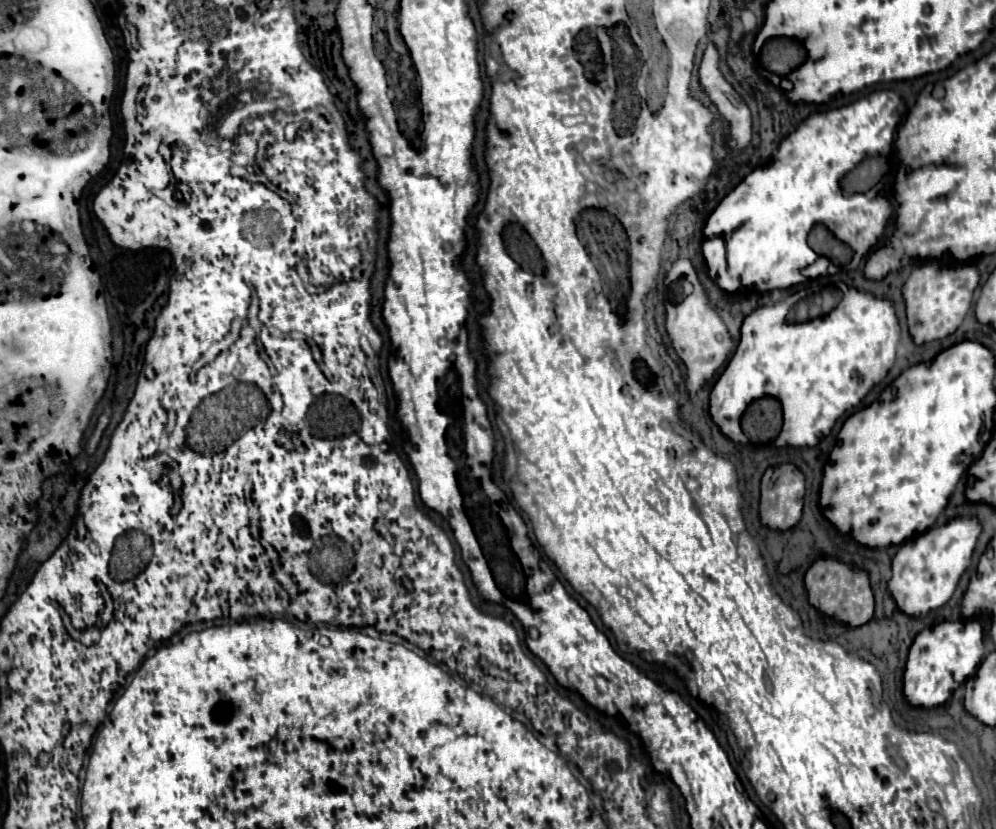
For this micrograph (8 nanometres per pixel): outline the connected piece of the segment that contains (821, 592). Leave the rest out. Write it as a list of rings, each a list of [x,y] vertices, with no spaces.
[[[818,558],[804,576],[804,586],[808,592],[808,602],[826,618],[846,626],[862,626],[872,620],[874,614],[874,596],[870,590],[868,574],[854,570],[838,560]]]

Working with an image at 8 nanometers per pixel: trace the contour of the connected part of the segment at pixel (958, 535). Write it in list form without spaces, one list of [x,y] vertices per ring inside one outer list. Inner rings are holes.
[[[956,518],[902,544],[892,558],[892,578],[888,580],[888,590],[898,610],[908,616],[922,616],[942,608],[952,598],[962,572],[970,564],[978,534],[980,524],[976,518]]]

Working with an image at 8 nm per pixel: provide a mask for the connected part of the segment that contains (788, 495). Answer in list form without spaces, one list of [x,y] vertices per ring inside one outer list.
[[[782,464],[768,468],[760,484],[760,522],[774,532],[786,532],[800,520],[804,506],[804,474]]]

